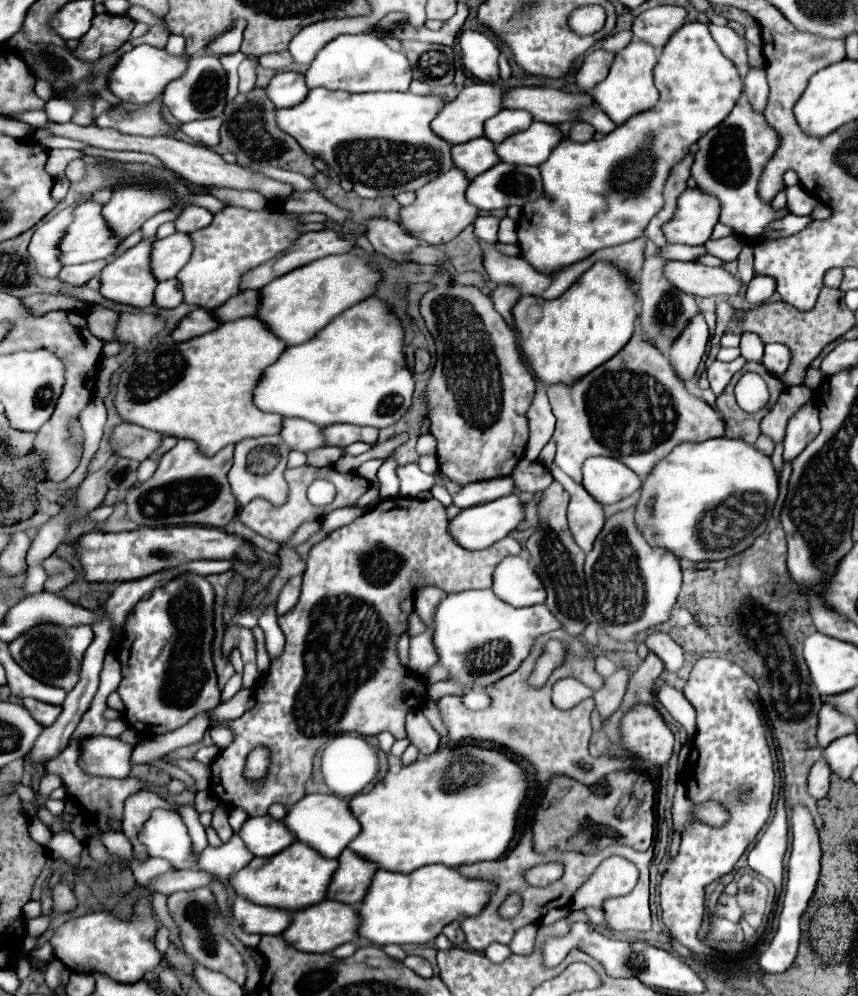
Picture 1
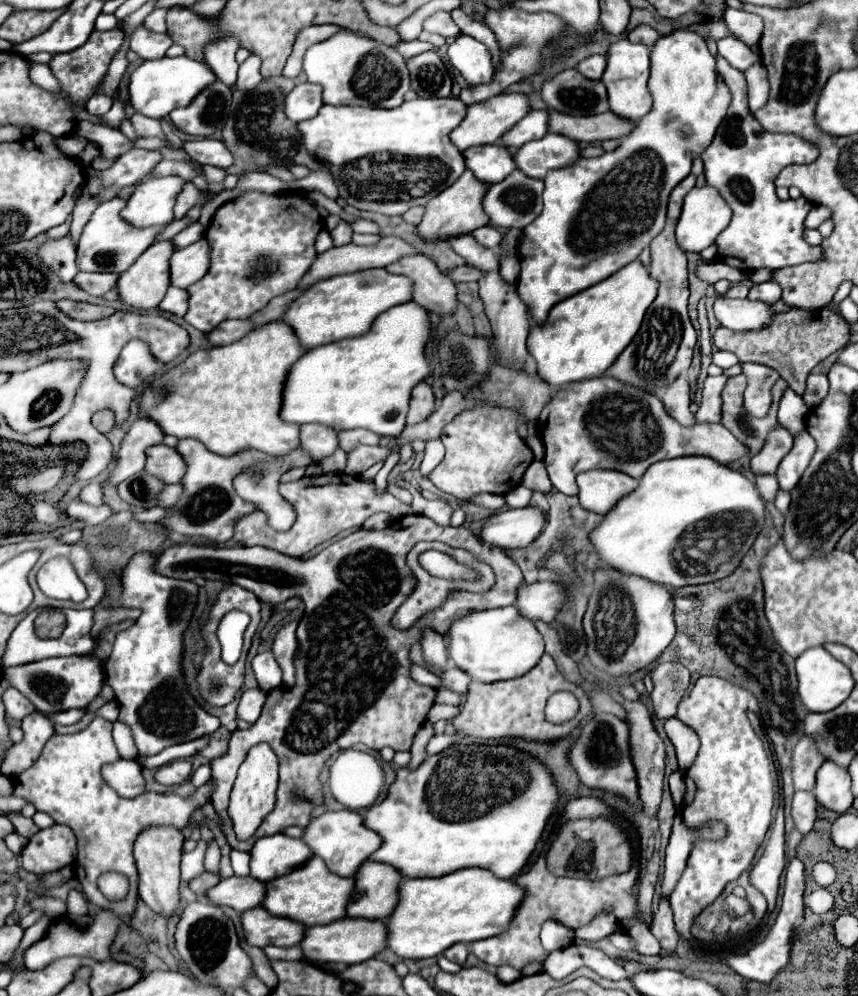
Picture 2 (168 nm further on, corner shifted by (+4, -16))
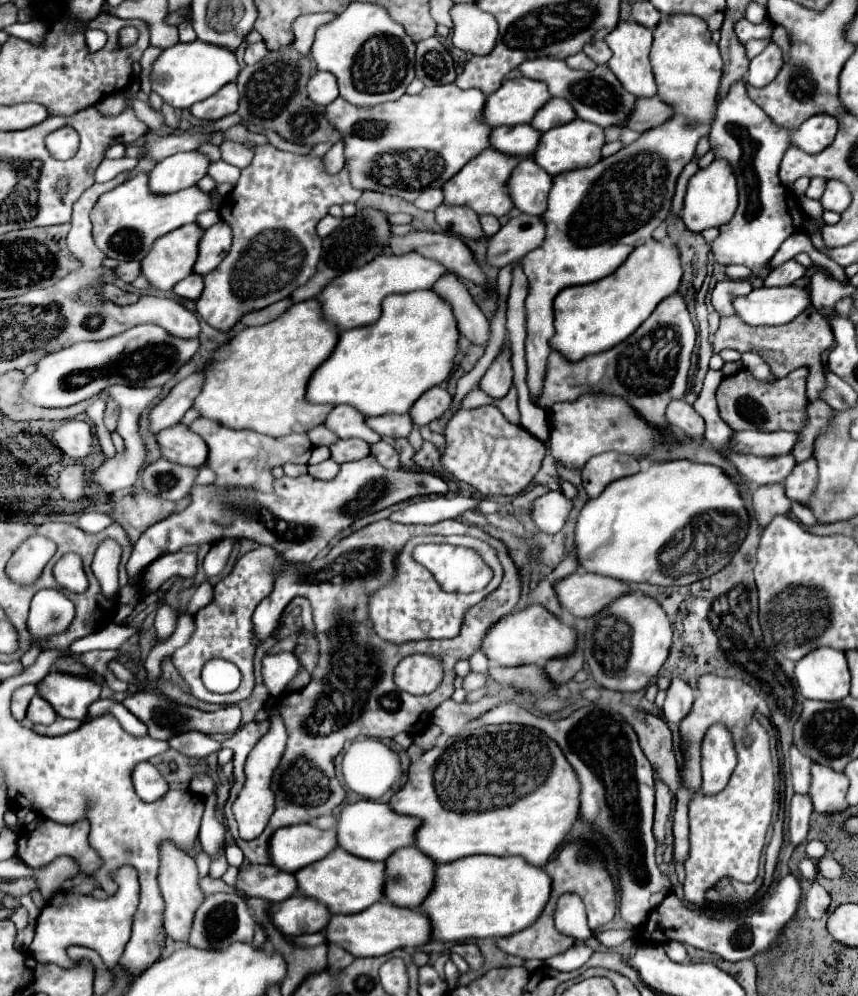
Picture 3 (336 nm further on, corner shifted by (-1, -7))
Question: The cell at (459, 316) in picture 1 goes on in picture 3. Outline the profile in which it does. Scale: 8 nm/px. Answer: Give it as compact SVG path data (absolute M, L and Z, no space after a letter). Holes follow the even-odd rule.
M494 405L462 409L454 413L446 425L448 447L442 465L458 481L472 485L484 497L518 495L534 479L546 455L546 443L530 435L524 427L510 423Z

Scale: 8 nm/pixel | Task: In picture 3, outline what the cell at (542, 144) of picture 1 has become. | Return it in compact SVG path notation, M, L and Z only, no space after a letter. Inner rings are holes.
M574 119L572 123L554 127L546 131L540 139L540 145L534 153L534 161L550 175L558 175L562 171L570 169L582 169L592 167L602 159L602 145L604 145L604 127L598 127L596 123L588 123L582 119Z

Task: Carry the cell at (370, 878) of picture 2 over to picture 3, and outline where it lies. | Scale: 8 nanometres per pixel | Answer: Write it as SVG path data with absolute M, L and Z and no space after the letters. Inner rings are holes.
M418 847L398 849L386 859L386 899L400 907L420 907L434 887L436 867Z

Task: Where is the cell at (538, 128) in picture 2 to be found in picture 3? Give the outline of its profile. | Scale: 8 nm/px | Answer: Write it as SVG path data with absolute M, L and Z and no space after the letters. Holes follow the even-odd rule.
M550 99L550 103L546 103L536 113L532 123L534 123L534 127L538 131L548 131L550 127L558 127L562 123L570 123L574 117L576 115L574 115L570 103L566 103L566 99Z

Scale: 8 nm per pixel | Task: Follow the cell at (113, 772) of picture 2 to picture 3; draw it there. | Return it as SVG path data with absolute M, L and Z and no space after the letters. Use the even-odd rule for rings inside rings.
M140 763L132 773L132 781L142 801L156 801L168 791L168 783L160 775L160 771L150 763Z

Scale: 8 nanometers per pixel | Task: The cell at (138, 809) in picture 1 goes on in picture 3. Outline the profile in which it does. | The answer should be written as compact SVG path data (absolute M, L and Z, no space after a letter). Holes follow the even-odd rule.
M162 843L158 885L160 885L162 897L166 901L164 929L166 929L166 935L174 941L188 941L194 911L198 909L198 903L202 903L202 899L204 899L204 893L202 893L198 881L200 881L200 877L198 877L198 869L196 869L194 859L190 855L182 853L180 849L176 849L172 843Z

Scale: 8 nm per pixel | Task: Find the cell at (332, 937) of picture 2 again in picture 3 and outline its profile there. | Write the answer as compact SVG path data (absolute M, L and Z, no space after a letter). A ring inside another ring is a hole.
M390 901L374 903L372 907L354 913L354 915L332 915L326 937L330 943L336 943L350 951L354 957L376 957L376 955L388 955L394 949L402 947L422 947L432 939L432 925L426 913L398 907Z

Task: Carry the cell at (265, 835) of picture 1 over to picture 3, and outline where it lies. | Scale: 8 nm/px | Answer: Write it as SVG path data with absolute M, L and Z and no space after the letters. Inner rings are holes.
M292 825L278 829L270 839L270 857L282 871L298 869L324 859L338 847L336 831L322 831L312 825Z

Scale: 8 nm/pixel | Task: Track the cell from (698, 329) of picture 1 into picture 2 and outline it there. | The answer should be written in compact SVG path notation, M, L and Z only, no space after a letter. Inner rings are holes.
M677 376L669 388L665 388L665 394L661 396L665 410L683 426L691 426L695 422L695 416L689 410L691 398L689 398L689 382L687 376Z

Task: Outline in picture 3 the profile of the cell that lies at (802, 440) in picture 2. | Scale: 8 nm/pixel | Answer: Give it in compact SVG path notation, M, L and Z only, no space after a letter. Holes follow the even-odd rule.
M808 459L806 463L800 463L794 467L790 477L786 479L786 497L794 503L808 505L810 495L814 493L814 487L818 485L818 467L814 459Z

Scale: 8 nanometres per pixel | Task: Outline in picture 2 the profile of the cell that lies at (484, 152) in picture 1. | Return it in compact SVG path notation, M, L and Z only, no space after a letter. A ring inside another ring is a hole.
M501 144L473 146L463 152L463 158L467 170L471 170L473 176L487 186L507 178L515 170L511 150Z

